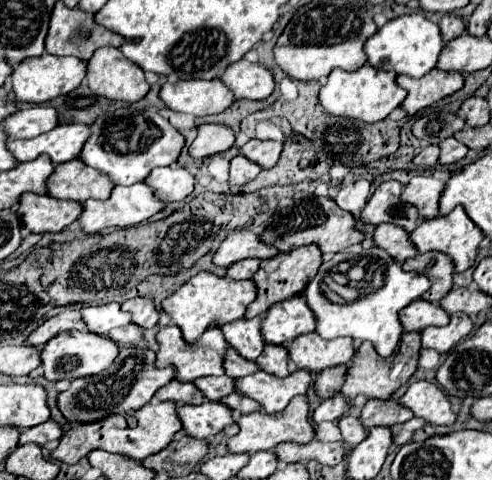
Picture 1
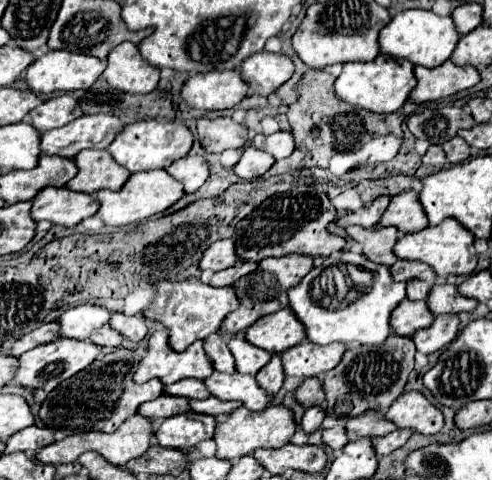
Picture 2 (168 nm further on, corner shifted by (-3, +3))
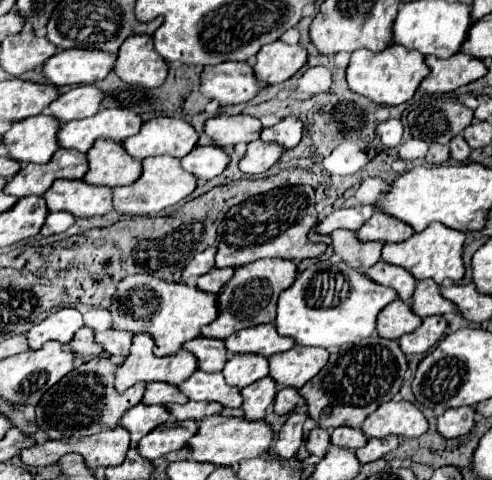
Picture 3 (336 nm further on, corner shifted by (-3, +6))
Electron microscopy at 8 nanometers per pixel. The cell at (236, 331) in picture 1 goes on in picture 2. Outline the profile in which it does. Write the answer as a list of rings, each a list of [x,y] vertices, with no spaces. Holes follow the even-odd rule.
[[[238,334],[236,338],[230,338],[228,348],[236,360],[236,372],[240,372],[240,374],[256,376],[260,372],[260,368],[266,362],[270,362],[270,358],[272,358],[270,352],[254,348],[252,344],[248,344],[242,334]]]

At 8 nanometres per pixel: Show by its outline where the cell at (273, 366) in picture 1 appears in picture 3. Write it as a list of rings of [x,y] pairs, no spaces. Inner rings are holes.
[[[268,375],[262,377],[260,381],[254,381],[246,389],[242,389],[242,397],[244,397],[242,409],[244,409],[244,417],[246,419],[262,419],[266,415],[268,405],[274,403],[276,393],[278,393],[276,383]]]

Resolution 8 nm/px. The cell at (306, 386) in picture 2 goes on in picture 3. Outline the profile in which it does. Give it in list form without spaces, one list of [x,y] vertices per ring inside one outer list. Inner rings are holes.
[[[282,387],[276,395],[276,401],[274,401],[274,411],[278,415],[284,415],[284,413],[292,413],[294,409],[306,405],[306,401],[300,397],[298,389],[294,387]]]

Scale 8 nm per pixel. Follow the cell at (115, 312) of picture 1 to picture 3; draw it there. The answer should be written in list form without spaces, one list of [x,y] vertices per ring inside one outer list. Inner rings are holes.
[[[74,307],[60,309],[60,311],[52,313],[50,317],[46,317],[42,323],[34,325],[26,333],[28,345],[30,345],[30,349],[40,349],[48,341],[70,343],[74,339],[74,333],[80,327],[84,327],[84,319],[78,309],[74,309]]]

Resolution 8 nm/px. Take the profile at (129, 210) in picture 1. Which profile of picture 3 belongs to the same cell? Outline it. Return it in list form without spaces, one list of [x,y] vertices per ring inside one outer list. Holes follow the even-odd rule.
[[[148,157],[142,161],[142,175],[126,187],[114,187],[114,209],[120,215],[156,215],[166,207],[176,205],[196,189],[196,177],[186,173],[174,157]]]

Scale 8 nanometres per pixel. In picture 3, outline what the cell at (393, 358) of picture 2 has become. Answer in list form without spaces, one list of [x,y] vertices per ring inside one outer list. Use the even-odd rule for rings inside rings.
[[[374,333],[356,345],[338,347],[330,355],[322,373],[318,373],[318,377],[310,379],[300,389],[300,395],[308,403],[310,417],[316,419],[320,427],[336,429],[340,425],[350,425],[358,429],[372,411],[398,393],[406,369],[408,361],[398,341],[384,339]]]

